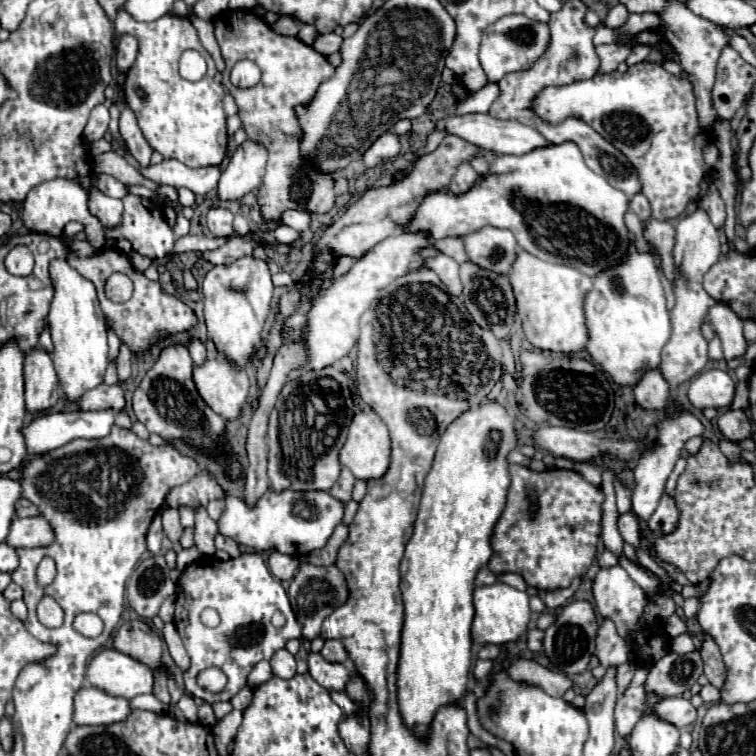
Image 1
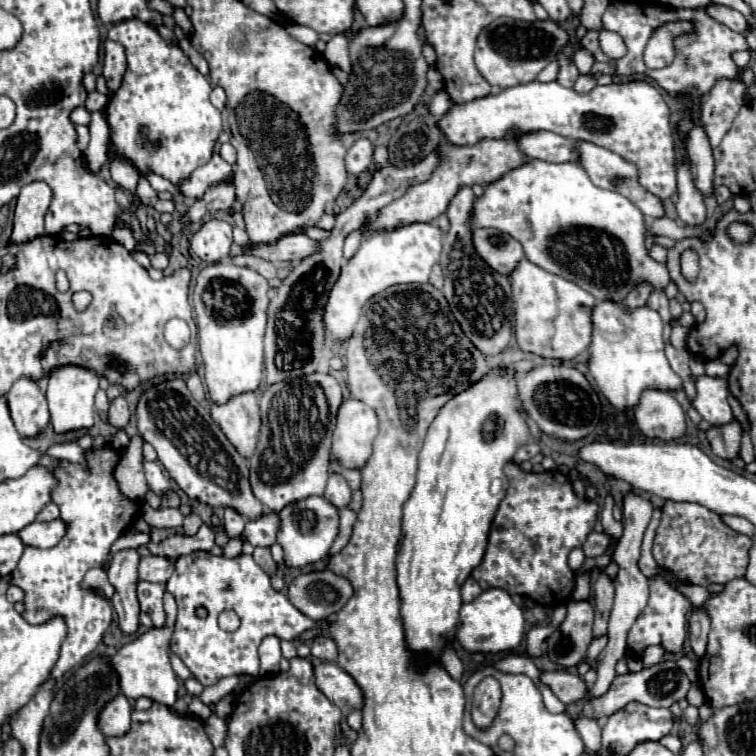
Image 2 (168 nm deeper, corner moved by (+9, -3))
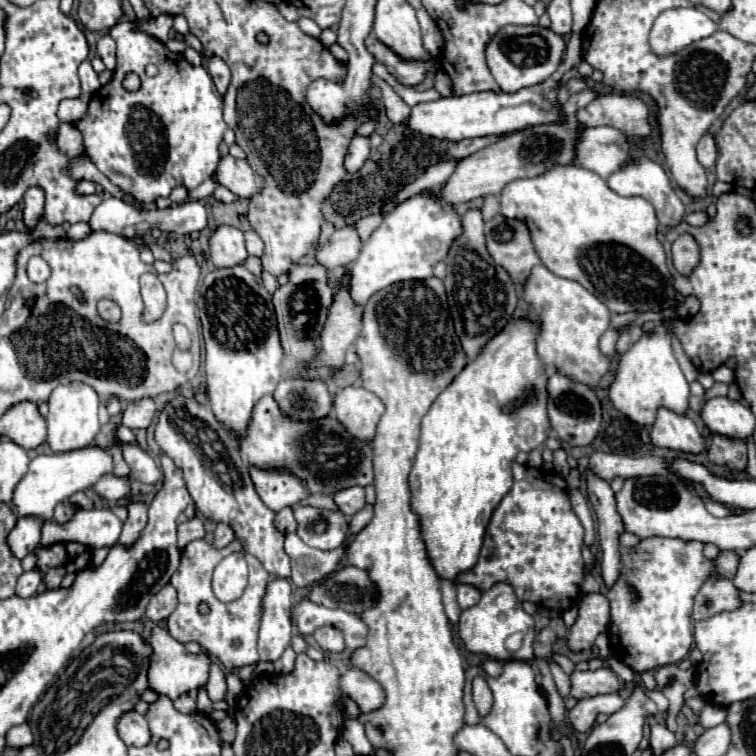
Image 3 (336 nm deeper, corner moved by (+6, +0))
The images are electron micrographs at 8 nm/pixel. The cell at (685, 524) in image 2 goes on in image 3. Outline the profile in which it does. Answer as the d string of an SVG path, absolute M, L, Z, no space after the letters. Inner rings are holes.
M721 552L719 556L717 556L717 568L721 570L721 574L729 574L729 578L733 578L735 576L735 572L737 572L737 562L739 562L739 554L737 552Z

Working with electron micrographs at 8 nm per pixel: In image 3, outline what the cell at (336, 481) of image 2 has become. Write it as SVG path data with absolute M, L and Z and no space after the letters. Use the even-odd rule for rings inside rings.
M353 486L349 490L341 490L333 496L333 500L337 502L339 510L345 514L345 516L353 516L357 514L359 510L365 508L365 490L361 486Z

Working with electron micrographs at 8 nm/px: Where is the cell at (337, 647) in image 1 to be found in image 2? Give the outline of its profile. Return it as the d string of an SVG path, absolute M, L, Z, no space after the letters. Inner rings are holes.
M316 637L312 641L312 655L322 659L322 661L336 661L336 643L328 637Z

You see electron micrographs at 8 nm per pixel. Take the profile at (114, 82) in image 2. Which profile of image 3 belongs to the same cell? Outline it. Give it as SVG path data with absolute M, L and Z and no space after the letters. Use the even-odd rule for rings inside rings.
M107 34L97 42L97 56L103 60L103 64L113 70L115 68L115 42L113 38Z

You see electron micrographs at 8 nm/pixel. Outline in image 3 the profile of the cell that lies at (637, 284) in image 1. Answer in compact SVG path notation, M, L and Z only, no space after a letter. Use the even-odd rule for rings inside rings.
M655 326L651 334L641 336L641 340L621 356L617 378L607 390L613 406L639 426L653 426L659 408L667 408L681 416L685 416L689 410L689 382L685 380L679 362L673 356L671 336L665 334L665 326Z

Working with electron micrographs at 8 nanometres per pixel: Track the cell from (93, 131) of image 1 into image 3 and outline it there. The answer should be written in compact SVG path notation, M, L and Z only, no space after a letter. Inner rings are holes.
M67 98L59 104L59 120L61 122L75 122L77 118L83 118L87 110L87 104L81 98Z

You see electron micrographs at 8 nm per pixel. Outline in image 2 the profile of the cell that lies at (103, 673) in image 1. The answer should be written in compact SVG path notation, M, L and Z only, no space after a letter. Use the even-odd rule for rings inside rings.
M164 593L164 609L166 609L166 627L164 629L150 629L144 635L140 635L138 639L134 639L132 643L126 643L112 659L110 665L116 671L118 679L120 679L120 693L126 695L128 699L138 699L138 697L148 697L156 703L168 705L172 707L176 701L176 693L180 687L180 681L176 677L176 673L170 667L170 659L168 659L168 649L166 643L172 637L172 627L176 621L176 601L172 597L172 593Z

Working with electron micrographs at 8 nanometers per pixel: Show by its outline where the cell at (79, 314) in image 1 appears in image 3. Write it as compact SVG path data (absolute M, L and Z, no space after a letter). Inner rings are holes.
M73 382L67 388L53 390L49 398L49 416L47 416L49 448L53 452L71 452L89 446L101 428L97 410L99 410L99 396L91 386L85 386L83 382Z

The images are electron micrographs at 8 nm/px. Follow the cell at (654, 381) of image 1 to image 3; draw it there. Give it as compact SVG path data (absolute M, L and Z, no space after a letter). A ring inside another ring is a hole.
M665 408L657 412L657 420L651 428L651 442L659 448L687 454L701 454L707 450L707 438L699 434L695 422L687 416L681 418L679 414L673 414Z

